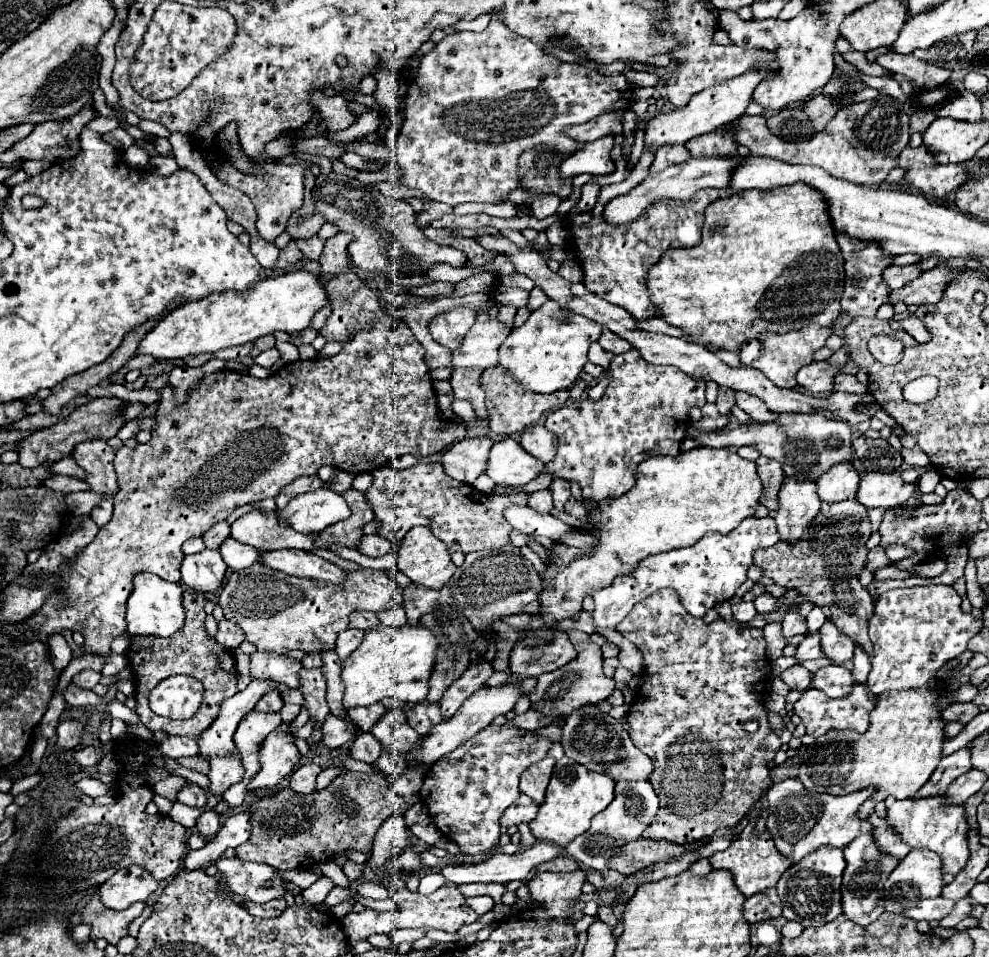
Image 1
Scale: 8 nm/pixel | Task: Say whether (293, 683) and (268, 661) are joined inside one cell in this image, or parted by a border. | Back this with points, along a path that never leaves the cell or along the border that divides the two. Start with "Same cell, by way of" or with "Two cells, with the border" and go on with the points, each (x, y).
Same cell, by way of (279, 675)

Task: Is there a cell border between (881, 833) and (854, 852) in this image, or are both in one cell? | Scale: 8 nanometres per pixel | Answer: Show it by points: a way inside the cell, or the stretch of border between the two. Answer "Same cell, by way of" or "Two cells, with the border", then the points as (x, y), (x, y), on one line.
Two cells, with the border (871, 832), (872, 842), (875, 842), (876, 850), (879, 850), (882, 854), (891, 855), (892, 858), (899, 860)

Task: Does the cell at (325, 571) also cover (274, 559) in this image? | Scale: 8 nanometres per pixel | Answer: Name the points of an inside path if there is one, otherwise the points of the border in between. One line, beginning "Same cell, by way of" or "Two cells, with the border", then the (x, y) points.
Same cell, by way of (299, 560)

